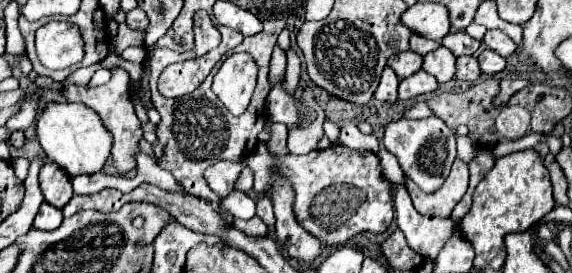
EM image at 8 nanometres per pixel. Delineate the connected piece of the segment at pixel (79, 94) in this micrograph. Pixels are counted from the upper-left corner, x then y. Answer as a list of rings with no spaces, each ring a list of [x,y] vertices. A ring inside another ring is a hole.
[[[112,67],[110,69],[112,77],[108,83],[104,85],[98,85],[98,87],[86,87],[86,85],[72,85],[72,83],[64,83],[60,87],[62,95],[66,97],[68,103],[84,103],[88,107],[92,107],[102,123],[108,127],[108,131],[112,133],[114,137],[114,145],[112,145],[112,159],[114,159],[114,165],[116,169],[124,175],[128,171],[132,171],[136,167],[136,161],[134,161],[134,153],[140,149],[138,143],[142,139],[142,129],[140,129],[140,119],[136,117],[136,111],[134,111],[134,103],[132,103],[132,97],[130,97],[130,75],[122,69],[122,67]]]

